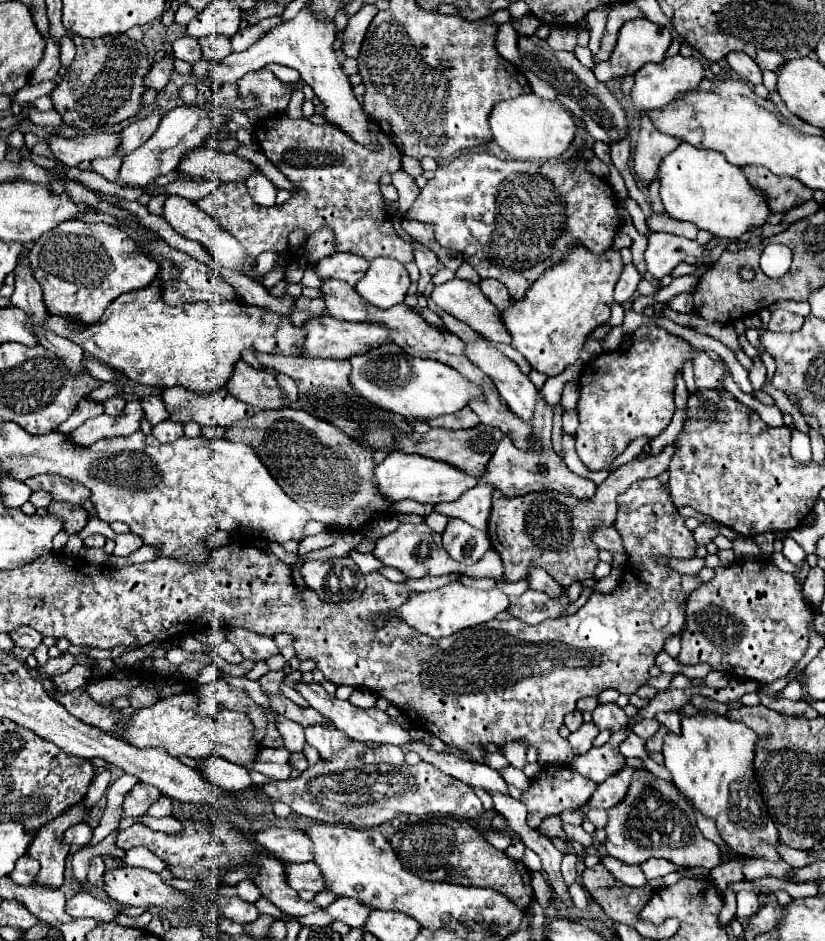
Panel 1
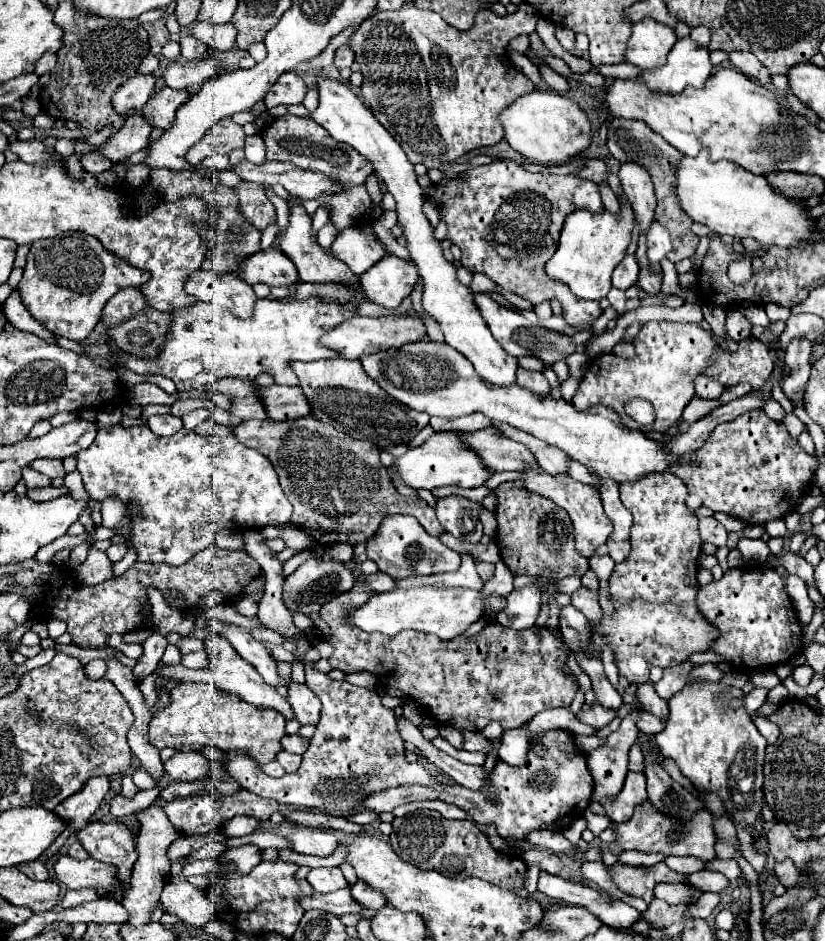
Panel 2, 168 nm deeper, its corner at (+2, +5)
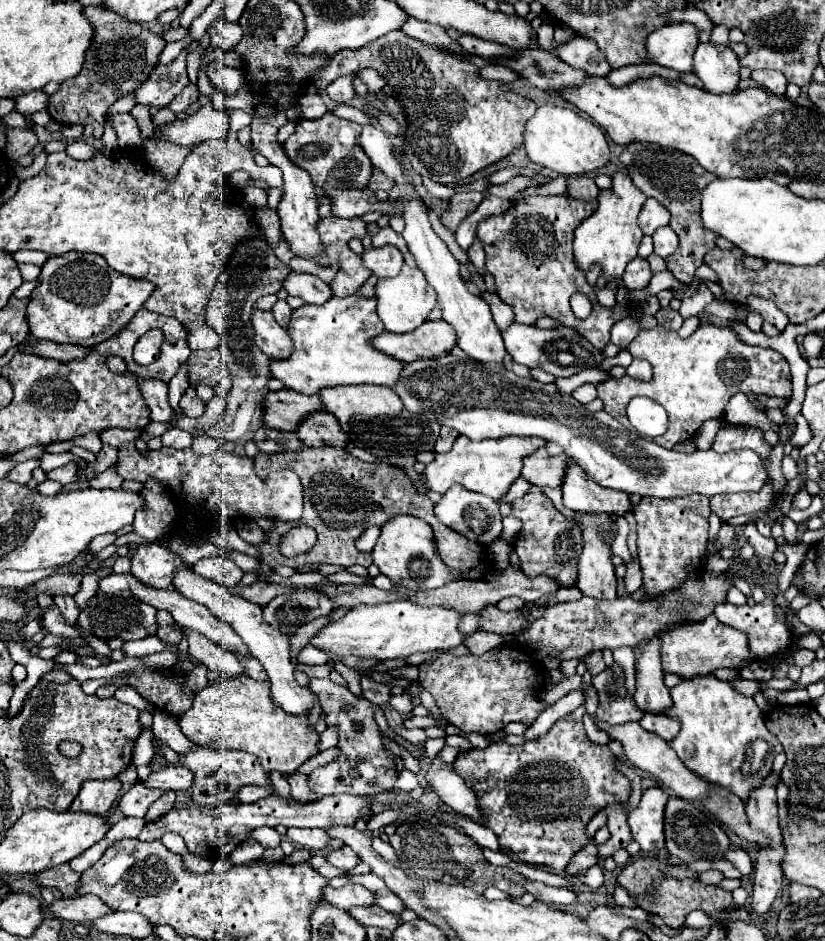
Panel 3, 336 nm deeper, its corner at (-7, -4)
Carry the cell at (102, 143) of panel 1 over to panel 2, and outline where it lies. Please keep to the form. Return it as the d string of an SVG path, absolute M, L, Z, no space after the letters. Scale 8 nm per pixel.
M139 112L137 116L131 116L125 120L123 128L119 128L113 136L109 136L103 144L93 146L89 142L85 142L83 138L75 138L73 146L75 146L75 156L81 158L85 154L93 154L99 152L101 156L105 156L111 162L121 162L125 158L129 158L131 154L143 150L149 144L149 134L151 134L151 126L149 122L143 118L143 114Z

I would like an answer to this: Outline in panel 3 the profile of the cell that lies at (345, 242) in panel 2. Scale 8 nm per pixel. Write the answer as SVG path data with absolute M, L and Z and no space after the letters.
M384 245L378 249L364 249L362 261L368 269L374 271L376 277L394 277L402 269L402 253L394 245Z

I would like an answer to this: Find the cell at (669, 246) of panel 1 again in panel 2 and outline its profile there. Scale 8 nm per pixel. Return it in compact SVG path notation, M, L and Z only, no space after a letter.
M653 222L647 232L647 258L649 258L649 262L659 264L669 252L671 252L669 232L661 224Z

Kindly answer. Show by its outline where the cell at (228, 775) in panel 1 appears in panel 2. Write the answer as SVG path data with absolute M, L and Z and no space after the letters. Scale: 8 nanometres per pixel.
M177 752L163 766L173 780L207 780L209 778L209 756L203 752Z

